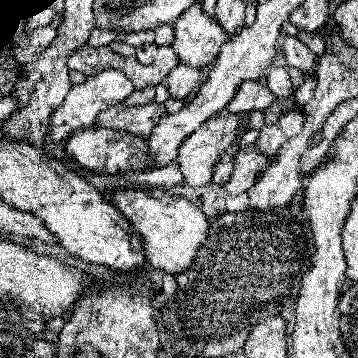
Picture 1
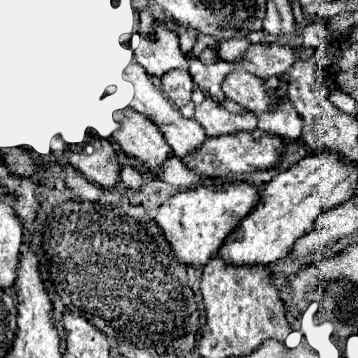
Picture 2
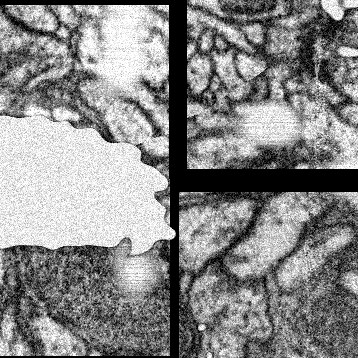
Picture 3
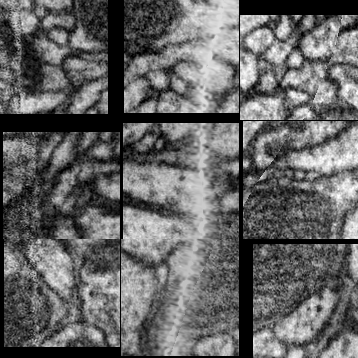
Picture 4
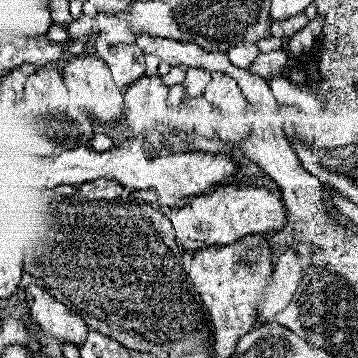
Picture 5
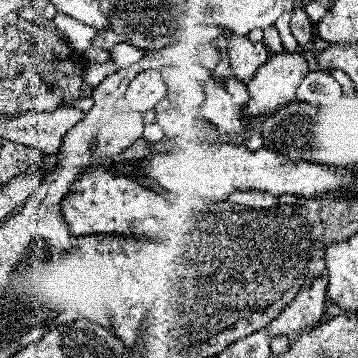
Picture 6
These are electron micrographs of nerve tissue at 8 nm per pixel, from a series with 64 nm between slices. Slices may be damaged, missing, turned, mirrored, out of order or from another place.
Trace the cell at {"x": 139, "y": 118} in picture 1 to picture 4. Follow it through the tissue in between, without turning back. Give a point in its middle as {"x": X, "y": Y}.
{"x": 144, "y": 147}

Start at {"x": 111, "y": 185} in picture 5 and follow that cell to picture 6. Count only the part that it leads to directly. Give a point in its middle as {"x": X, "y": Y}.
{"x": 262, "y": 202}

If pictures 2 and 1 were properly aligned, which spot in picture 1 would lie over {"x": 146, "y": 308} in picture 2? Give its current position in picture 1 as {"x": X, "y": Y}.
{"x": 211, "y": 308}

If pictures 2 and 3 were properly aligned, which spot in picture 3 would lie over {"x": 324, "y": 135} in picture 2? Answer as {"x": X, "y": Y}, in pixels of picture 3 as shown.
{"x": 321, "y": 131}

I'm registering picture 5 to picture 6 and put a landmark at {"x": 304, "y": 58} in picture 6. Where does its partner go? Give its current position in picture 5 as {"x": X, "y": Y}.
{"x": 57, "y": 55}

